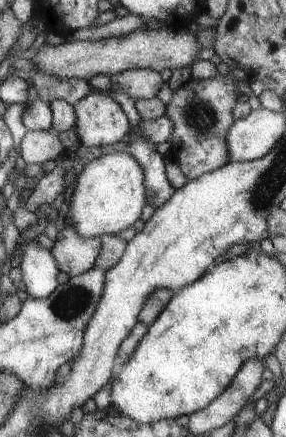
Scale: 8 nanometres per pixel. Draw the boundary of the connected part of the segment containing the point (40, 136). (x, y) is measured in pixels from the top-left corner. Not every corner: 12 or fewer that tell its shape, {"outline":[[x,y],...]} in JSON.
{"outline":[[52,129],[28,130],[20,145],[27,166],[58,159],[66,148]]}

